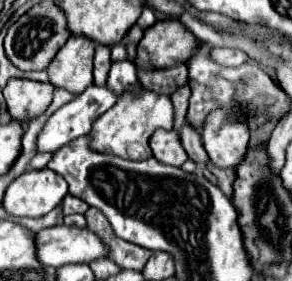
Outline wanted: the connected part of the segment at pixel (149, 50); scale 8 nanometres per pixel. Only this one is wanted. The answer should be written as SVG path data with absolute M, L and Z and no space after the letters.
M165 19L145 29L137 45L135 63L143 69L165 69L177 63L187 63L199 49L201 41L179 21Z

